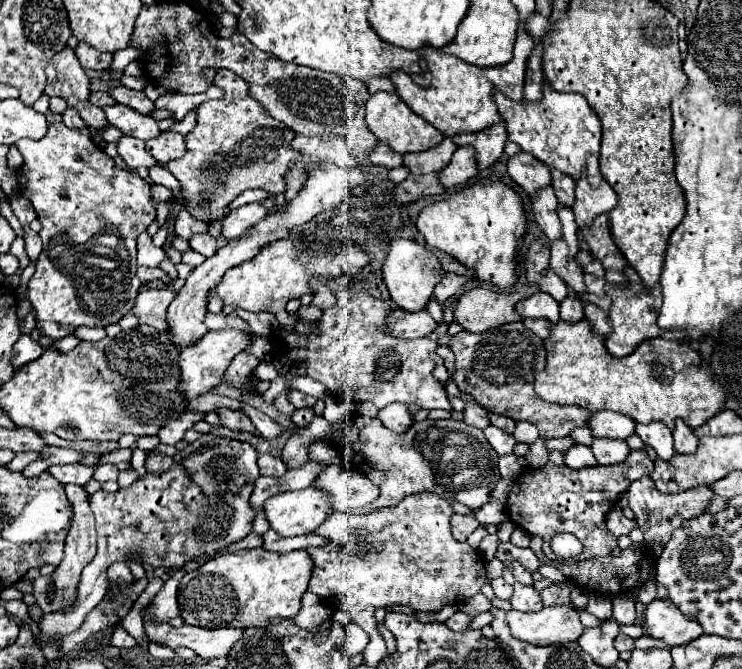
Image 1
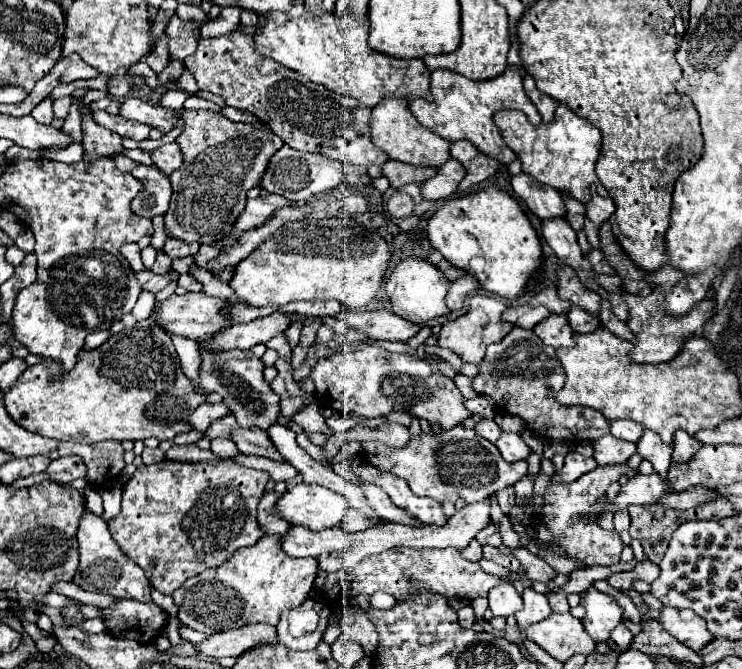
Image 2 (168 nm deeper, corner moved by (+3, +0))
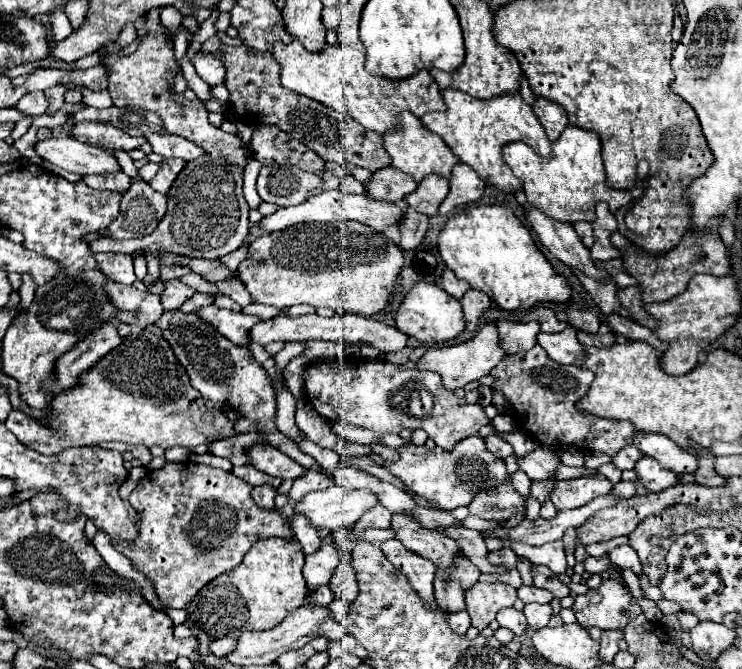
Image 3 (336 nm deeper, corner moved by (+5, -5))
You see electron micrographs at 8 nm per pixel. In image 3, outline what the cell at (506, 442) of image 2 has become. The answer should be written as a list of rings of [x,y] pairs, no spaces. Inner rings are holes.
[[[538,447],[536,451],[532,451],[526,457],[518,459],[520,469],[532,479],[532,481],[540,481],[540,479],[556,479],[556,471],[560,465],[560,457],[556,455],[556,451],[552,451],[550,447]]]

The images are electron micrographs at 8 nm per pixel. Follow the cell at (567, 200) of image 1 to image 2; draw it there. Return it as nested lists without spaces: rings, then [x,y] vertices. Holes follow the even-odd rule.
[[[562,194],[564,206],[566,206],[566,222],[574,228],[574,230],[582,230],[582,222],[584,222],[584,204],[580,200],[574,200],[570,194]]]

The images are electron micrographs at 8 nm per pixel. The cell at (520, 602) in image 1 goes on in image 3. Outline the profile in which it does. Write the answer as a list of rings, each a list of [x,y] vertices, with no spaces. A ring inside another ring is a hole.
[[[528,603],[524,607],[524,615],[528,619],[528,625],[532,629],[540,629],[548,625],[548,619],[552,615],[552,607],[550,605],[540,605],[540,603]]]

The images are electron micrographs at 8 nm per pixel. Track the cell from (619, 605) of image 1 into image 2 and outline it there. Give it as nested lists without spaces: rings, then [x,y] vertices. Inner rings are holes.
[[[620,622],[614,630],[612,630],[612,640],[618,644],[618,646],[628,646],[632,642],[632,632],[626,628],[624,622]]]

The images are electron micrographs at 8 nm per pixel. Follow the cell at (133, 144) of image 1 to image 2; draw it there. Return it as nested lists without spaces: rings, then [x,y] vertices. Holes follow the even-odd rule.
[[[138,164],[136,168],[132,168],[132,174],[142,180],[144,192],[146,192],[146,194],[140,194],[138,198],[134,198],[134,202],[132,202],[134,214],[144,216],[144,218],[152,218],[156,214],[166,214],[170,194],[172,194],[170,180],[154,164],[152,166]]]

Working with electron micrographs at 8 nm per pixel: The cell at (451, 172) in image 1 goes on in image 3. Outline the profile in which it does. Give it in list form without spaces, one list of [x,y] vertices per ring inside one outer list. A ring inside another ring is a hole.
[[[428,175],[424,177],[416,191],[406,197],[406,203],[424,215],[434,215],[444,201],[444,195],[448,193],[448,179],[440,175]]]

